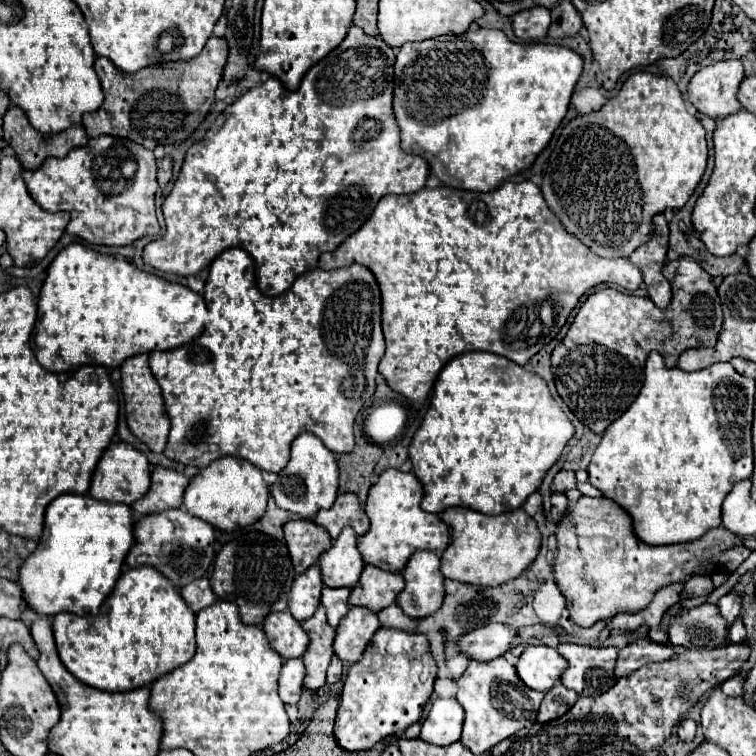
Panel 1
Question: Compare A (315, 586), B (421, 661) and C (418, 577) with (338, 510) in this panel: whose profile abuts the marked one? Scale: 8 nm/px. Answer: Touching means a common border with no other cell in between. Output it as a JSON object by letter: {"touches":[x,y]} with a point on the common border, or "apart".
{"A":"apart","B":"apart","C":"apart"}

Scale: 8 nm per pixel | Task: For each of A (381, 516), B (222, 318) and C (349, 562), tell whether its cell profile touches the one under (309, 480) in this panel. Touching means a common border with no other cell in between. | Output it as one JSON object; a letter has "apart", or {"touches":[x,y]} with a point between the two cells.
{"A":"apart","B":{"touches":[315,436]},"C":"apart"}

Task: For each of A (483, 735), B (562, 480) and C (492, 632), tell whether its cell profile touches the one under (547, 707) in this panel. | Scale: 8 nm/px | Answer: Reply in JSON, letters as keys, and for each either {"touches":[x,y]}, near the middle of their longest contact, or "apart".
{"A":{"touches":[539,706]},"B":"apart","C":"apart"}

